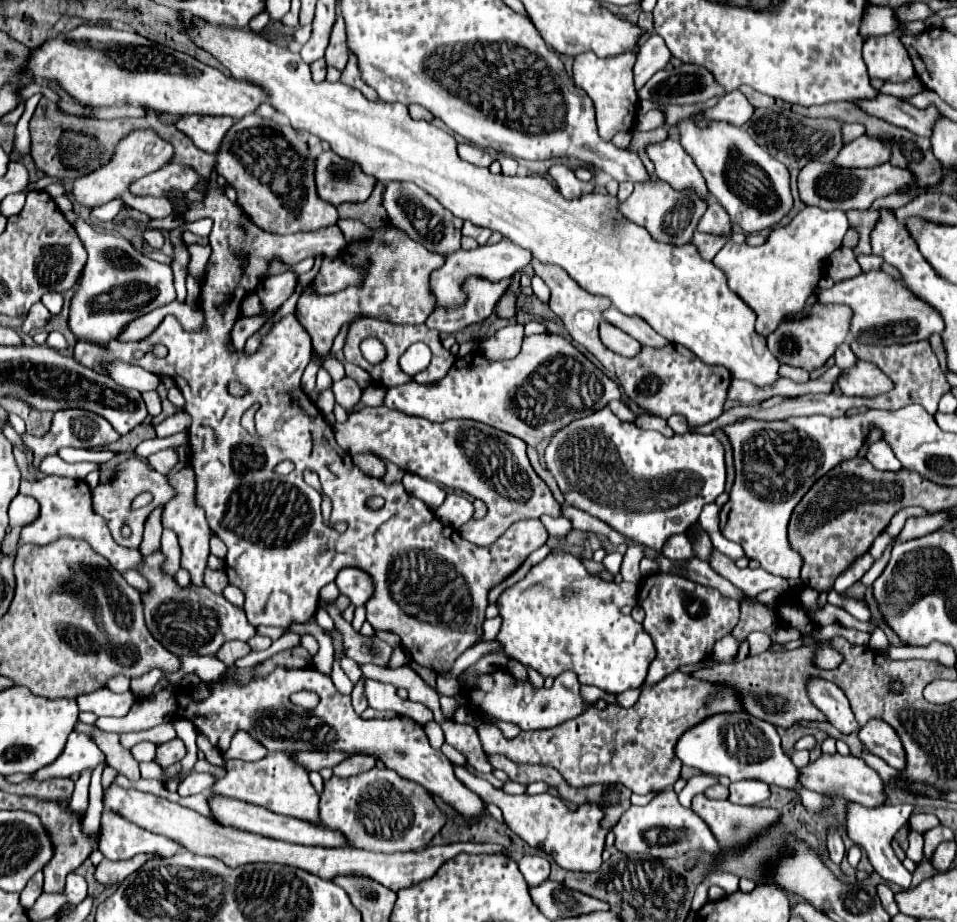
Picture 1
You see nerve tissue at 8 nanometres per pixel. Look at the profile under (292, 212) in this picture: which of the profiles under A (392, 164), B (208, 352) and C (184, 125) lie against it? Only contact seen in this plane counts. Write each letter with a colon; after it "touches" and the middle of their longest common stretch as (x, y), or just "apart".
A: touches (292, 126)
B: touches (274, 232)
C: touches (224, 136)

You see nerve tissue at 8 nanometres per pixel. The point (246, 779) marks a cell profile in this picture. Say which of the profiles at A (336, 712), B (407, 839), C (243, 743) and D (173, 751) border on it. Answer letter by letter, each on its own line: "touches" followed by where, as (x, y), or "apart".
A: touches (281, 750)
B: touches (318, 810)
C: touches (247, 760)
D: apart

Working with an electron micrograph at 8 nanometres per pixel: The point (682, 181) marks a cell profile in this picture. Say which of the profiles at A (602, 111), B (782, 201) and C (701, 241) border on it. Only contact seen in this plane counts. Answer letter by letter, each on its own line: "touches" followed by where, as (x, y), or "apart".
A: apart
B: touches (697, 167)
C: apart

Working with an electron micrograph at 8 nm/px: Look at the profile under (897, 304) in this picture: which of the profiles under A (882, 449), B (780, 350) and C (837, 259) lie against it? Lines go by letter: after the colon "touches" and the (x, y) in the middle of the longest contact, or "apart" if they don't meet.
A: apart
B: touches (844, 305)
C: touches (848, 278)

